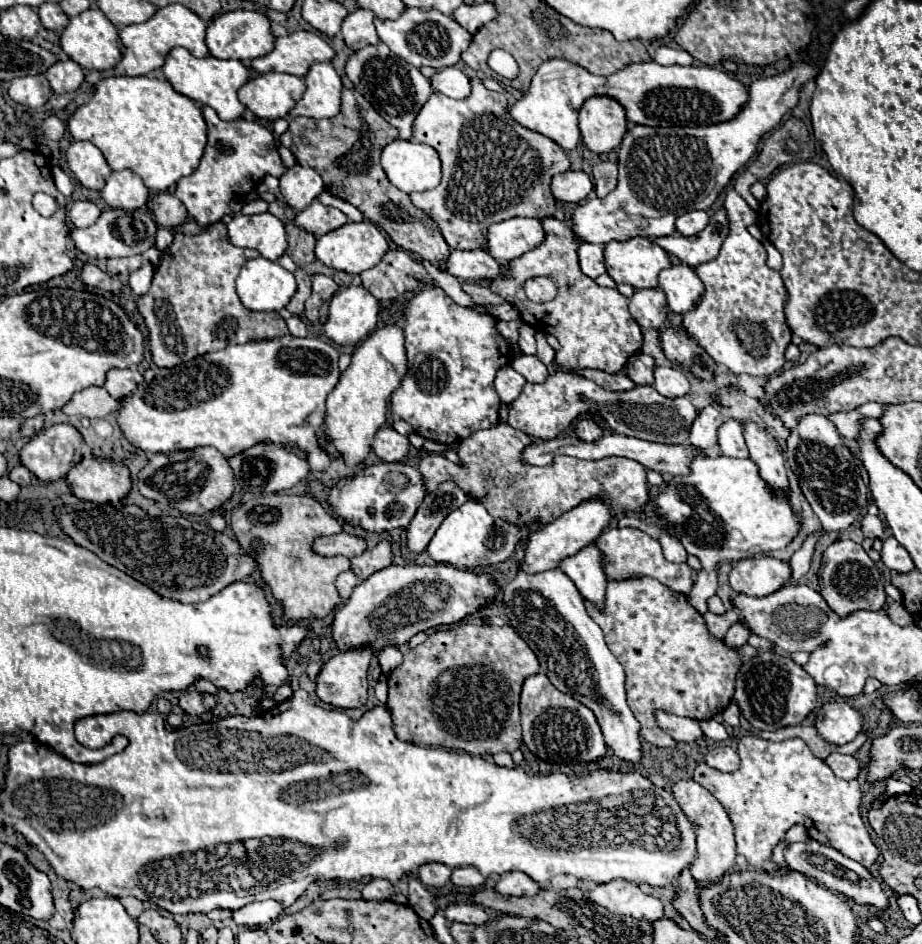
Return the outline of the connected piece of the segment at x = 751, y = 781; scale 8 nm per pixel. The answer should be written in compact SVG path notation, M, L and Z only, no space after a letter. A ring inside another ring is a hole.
M745 736L739 740L739 758L741 766L731 774L699 764L693 780L723 804L735 828L737 852L745 856L751 866L765 872L781 870L771 862L771 854L777 842L783 840L787 830L795 824L805 826L809 838L819 844L831 846L863 866L875 864L879 850L871 842L859 814L861 786L857 780L847 782L837 778L823 760L811 754L801 738L771 742L757 736Z

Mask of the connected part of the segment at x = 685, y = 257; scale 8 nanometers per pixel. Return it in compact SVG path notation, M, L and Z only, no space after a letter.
M721 208L711 216L711 222L705 226L701 236L687 238L687 236L675 234L675 236L655 238L655 242L661 248L665 248L669 254L677 256L689 268L697 268L699 264L709 262L719 254L719 248L727 232L729 232L727 214L725 214L725 208Z

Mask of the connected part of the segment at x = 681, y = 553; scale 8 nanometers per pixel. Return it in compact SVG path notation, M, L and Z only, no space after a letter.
M663 528L663 534L661 534L661 548L663 548L663 554L669 562L687 562L687 552L685 548L681 546L681 542L677 538L671 538L669 532Z

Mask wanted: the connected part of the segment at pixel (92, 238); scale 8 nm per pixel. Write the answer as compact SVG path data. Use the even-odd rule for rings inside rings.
M145 208L133 210L129 214L125 210L103 210L101 218L93 226L85 230L73 230L71 240L75 242L75 248L87 254L89 258L103 260L103 258L113 258L113 256L143 254L145 250L155 246L157 230L159 230L157 222L151 218L151 214Z

